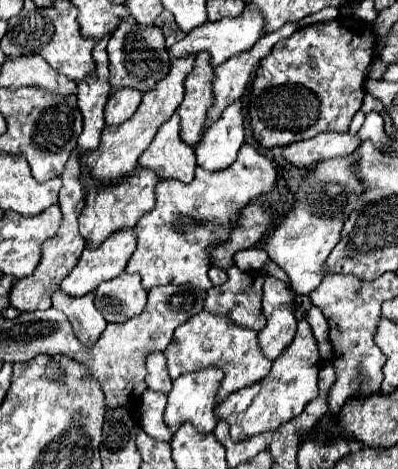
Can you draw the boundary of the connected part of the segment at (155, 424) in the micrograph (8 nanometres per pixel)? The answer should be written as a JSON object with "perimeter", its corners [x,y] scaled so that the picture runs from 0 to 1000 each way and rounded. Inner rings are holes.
{"perimeter":[[[362,832],[357,849],[352,849],[347,887],[352,887],[352,908],[372,930],[427,942],[432,925],[407,891],[412,866],[417,866],[417,840],[387,836],[387,832]]]}

